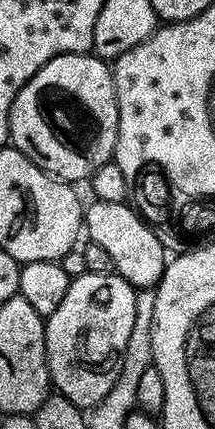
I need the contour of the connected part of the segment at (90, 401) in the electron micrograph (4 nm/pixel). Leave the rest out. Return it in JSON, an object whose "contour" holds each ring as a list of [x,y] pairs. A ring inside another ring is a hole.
{"contour":[[[90,273],[71,279],[68,294],[60,301],[60,306],[52,310],[46,322],[46,361],[50,371],[50,383],[57,395],[64,397],[83,410],[93,410],[112,390],[116,378],[120,374],[122,355],[128,346],[128,338],[132,335],[132,322],[136,322],[136,298],[138,292],[133,284],[117,275],[110,273]]]}

